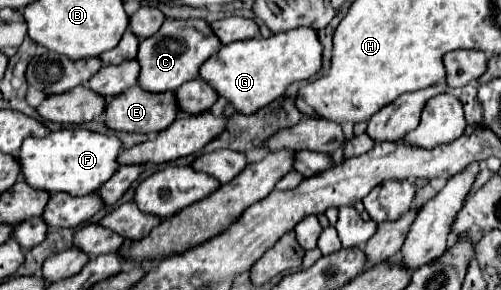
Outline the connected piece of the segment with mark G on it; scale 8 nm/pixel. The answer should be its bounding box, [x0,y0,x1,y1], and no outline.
[199,27,323,115]

